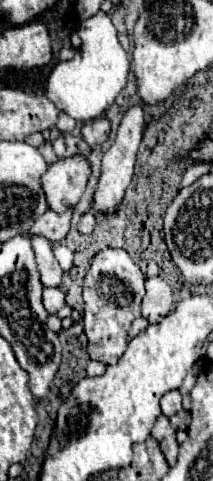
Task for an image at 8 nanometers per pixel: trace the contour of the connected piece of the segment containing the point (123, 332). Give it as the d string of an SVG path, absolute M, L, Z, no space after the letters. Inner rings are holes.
M104 249L96 253L84 279L84 333L88 339L88 355L104 365L114 365L128 345L128 329L140 317L144 297L144 275L124 249Z

